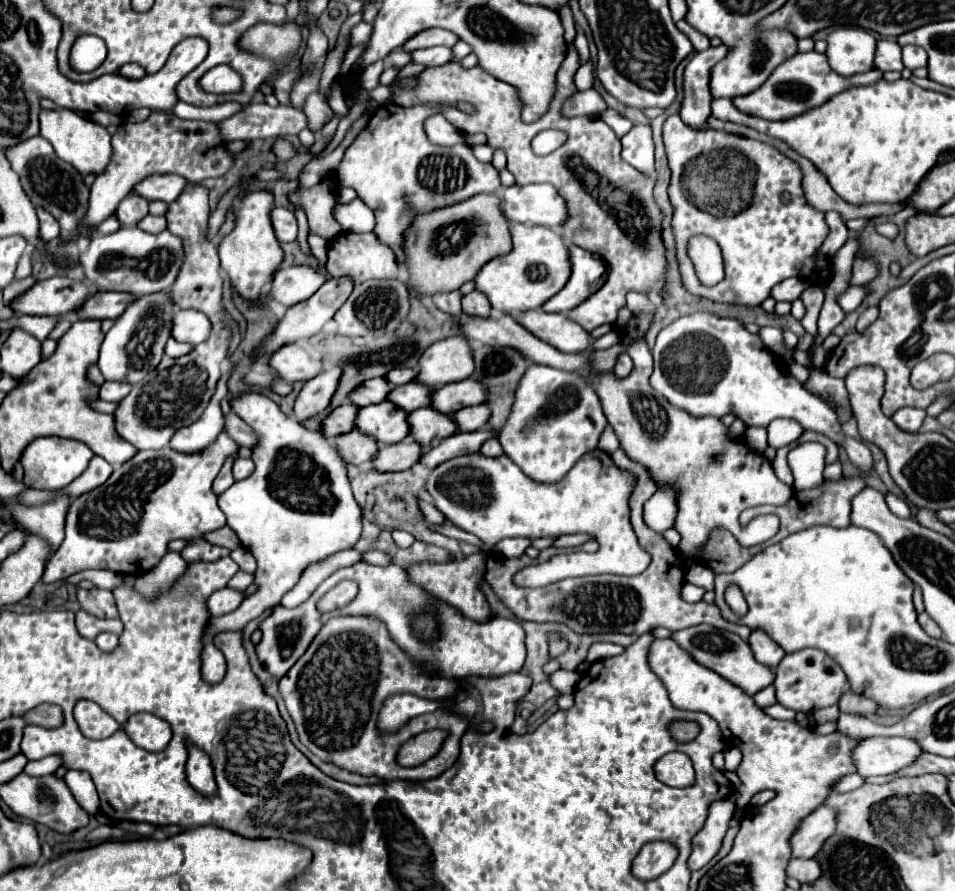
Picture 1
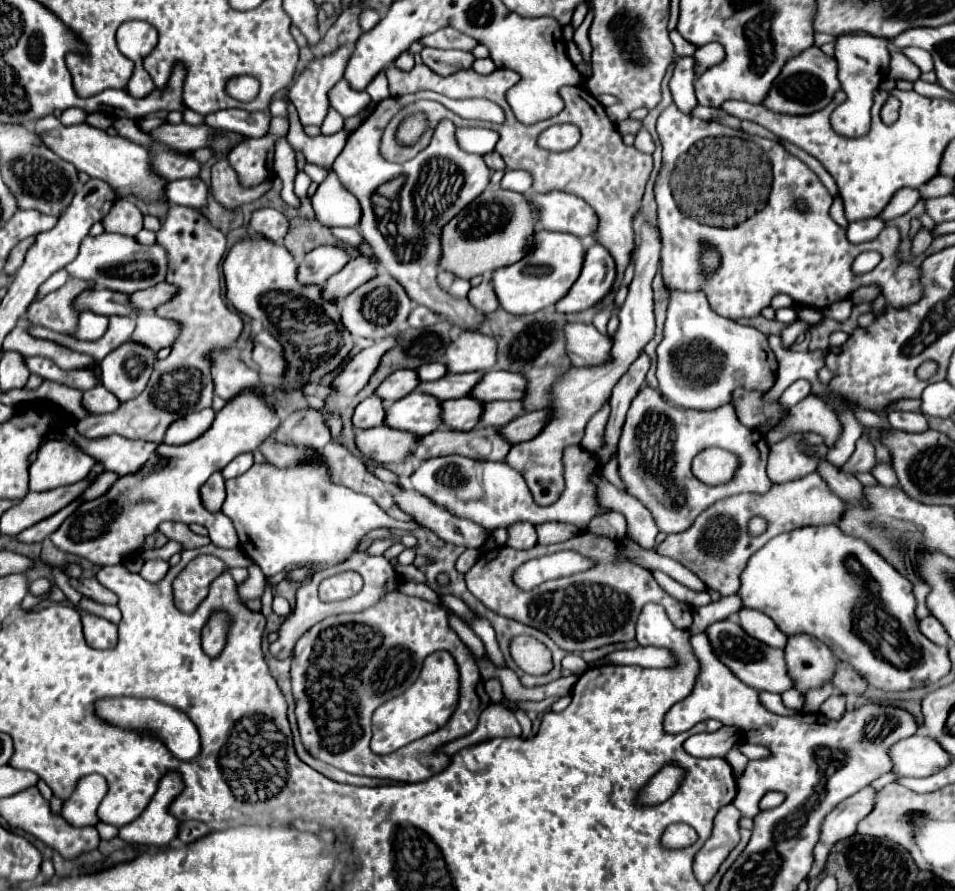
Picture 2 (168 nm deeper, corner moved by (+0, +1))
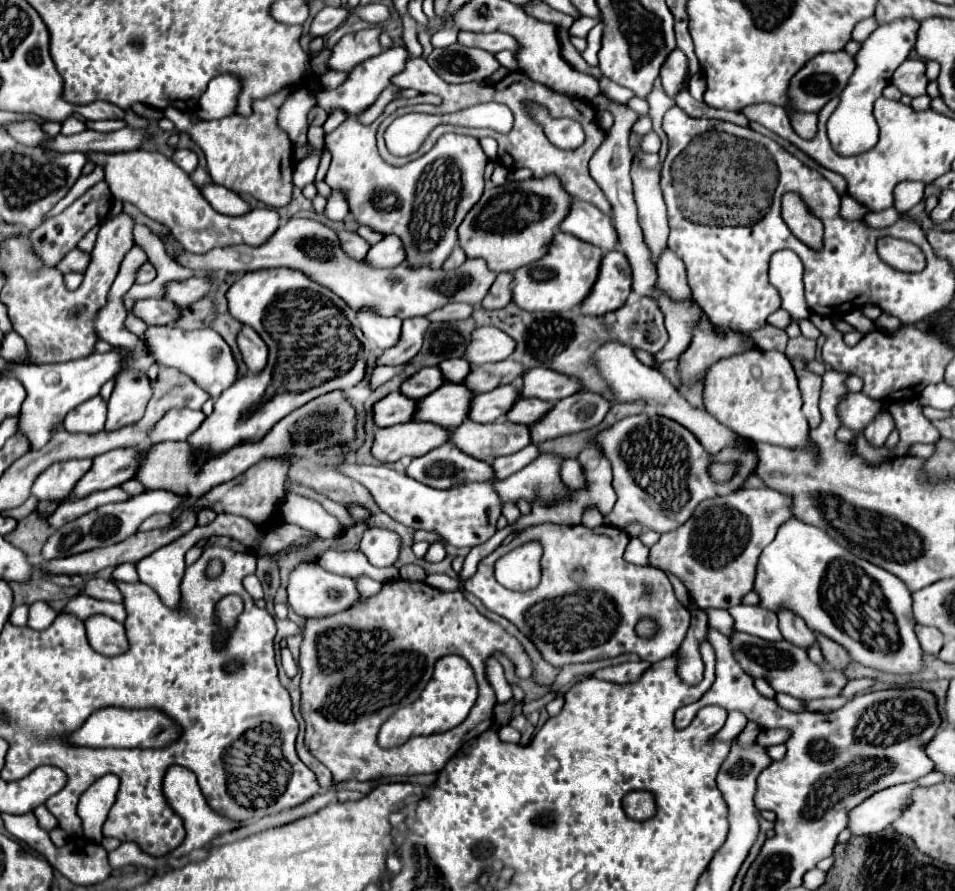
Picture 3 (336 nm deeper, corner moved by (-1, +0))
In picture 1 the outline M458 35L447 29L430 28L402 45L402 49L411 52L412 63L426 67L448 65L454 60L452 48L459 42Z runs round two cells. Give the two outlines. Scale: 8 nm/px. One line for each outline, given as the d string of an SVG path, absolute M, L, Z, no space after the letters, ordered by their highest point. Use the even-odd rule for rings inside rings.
M430 28L425 31L421 31L421 33L417 33L415 37L411 37L409 41L402 45L402 49L405 49L407 52L412 52L416 49L434 46L453 48L459 40L458 35L455 35L452 31L440 28Z
M446 46L416 49L411 52L411 55L412 63L420 63L425 68L448 65L454 60L452 48Z

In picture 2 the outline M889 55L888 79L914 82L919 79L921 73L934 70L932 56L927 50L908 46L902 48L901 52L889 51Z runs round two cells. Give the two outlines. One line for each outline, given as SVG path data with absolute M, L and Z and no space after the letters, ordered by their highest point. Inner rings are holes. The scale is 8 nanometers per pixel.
M908 46L906 48L902 48L901 53L905 54L905 56L907 56L911 62L915 63L915 66L918 66L922 73L927 73L934 70L932 56L929 54L929 52L927 52L927 50Z
M889 51L889 55L888 79L894 81L902 79L906 81L909 80L909 82L914 82L914 80L919 79L922 72L919 70L918 66L915 66L915 63L911 62L911 60L905 56L905 54Z

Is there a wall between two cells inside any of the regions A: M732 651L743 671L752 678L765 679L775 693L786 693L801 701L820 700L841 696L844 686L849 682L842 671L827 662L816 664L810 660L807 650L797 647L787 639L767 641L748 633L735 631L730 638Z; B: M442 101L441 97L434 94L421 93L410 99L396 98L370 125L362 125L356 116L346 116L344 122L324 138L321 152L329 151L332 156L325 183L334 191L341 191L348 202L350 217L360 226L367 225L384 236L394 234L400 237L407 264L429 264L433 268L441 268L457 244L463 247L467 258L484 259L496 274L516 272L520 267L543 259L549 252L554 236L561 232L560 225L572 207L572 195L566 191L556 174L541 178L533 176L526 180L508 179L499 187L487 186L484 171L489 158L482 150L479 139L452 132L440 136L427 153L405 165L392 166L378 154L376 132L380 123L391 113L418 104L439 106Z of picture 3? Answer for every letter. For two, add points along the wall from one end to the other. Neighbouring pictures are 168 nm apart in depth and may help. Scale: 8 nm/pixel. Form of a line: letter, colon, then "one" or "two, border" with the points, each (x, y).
A: one
B: two, border (487, 186), (457, 227), (459, 243)

